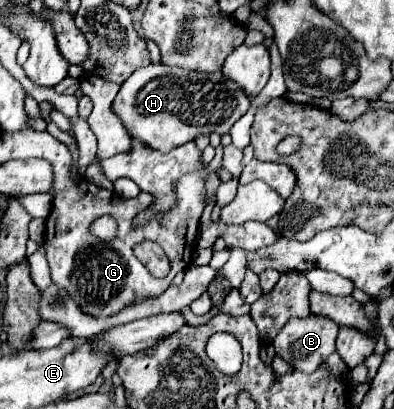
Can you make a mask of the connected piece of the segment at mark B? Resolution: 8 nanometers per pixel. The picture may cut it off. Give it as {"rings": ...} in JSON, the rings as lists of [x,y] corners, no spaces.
{"rings":[[[309,315],[307,319],[291,319],[275,337],[273,347],[275,353],[283,361],[287,361],[293,369],[301,373],[313,373],[335,351],[337,333],[339,333],[339,325],[335,321],[329,321],[327,317],[319,317],[319,315]]]}

